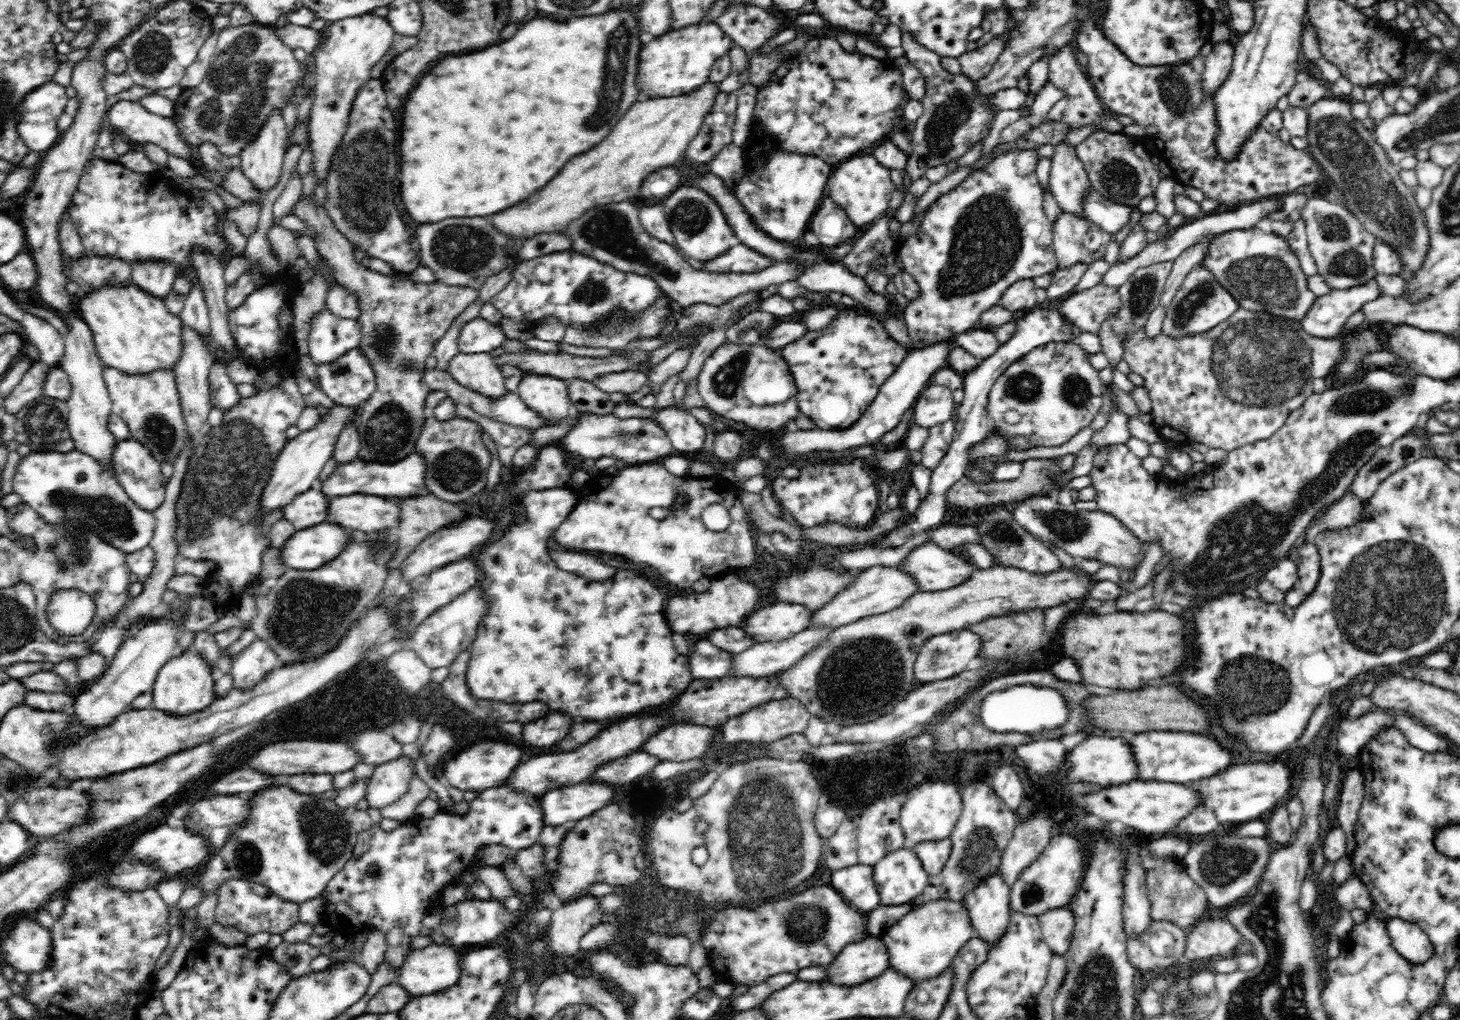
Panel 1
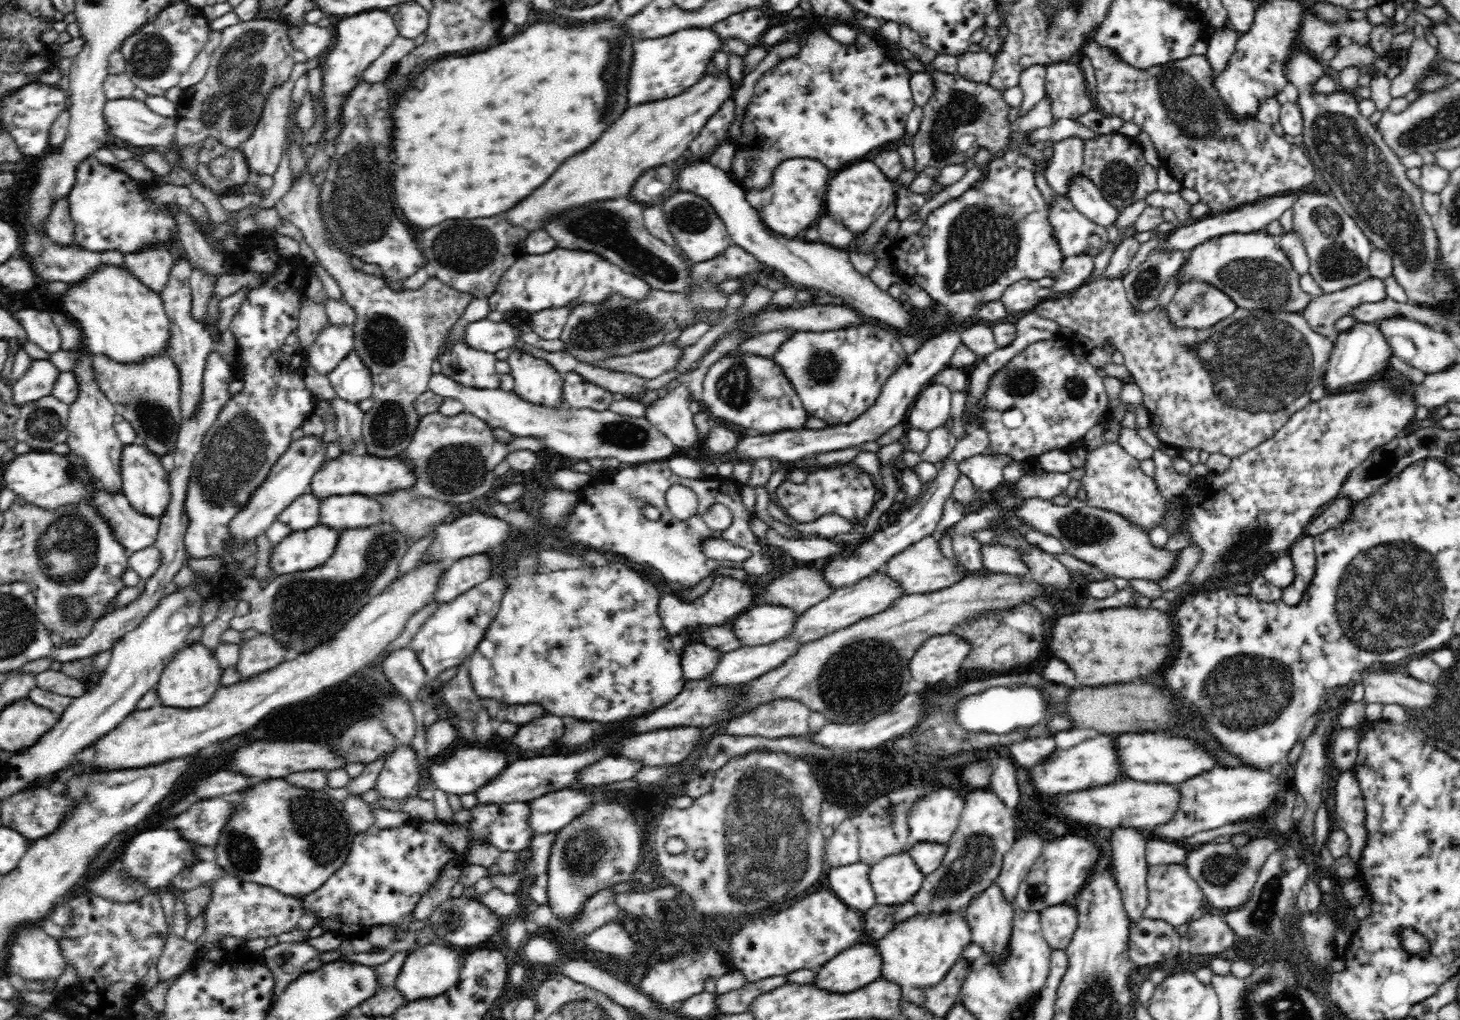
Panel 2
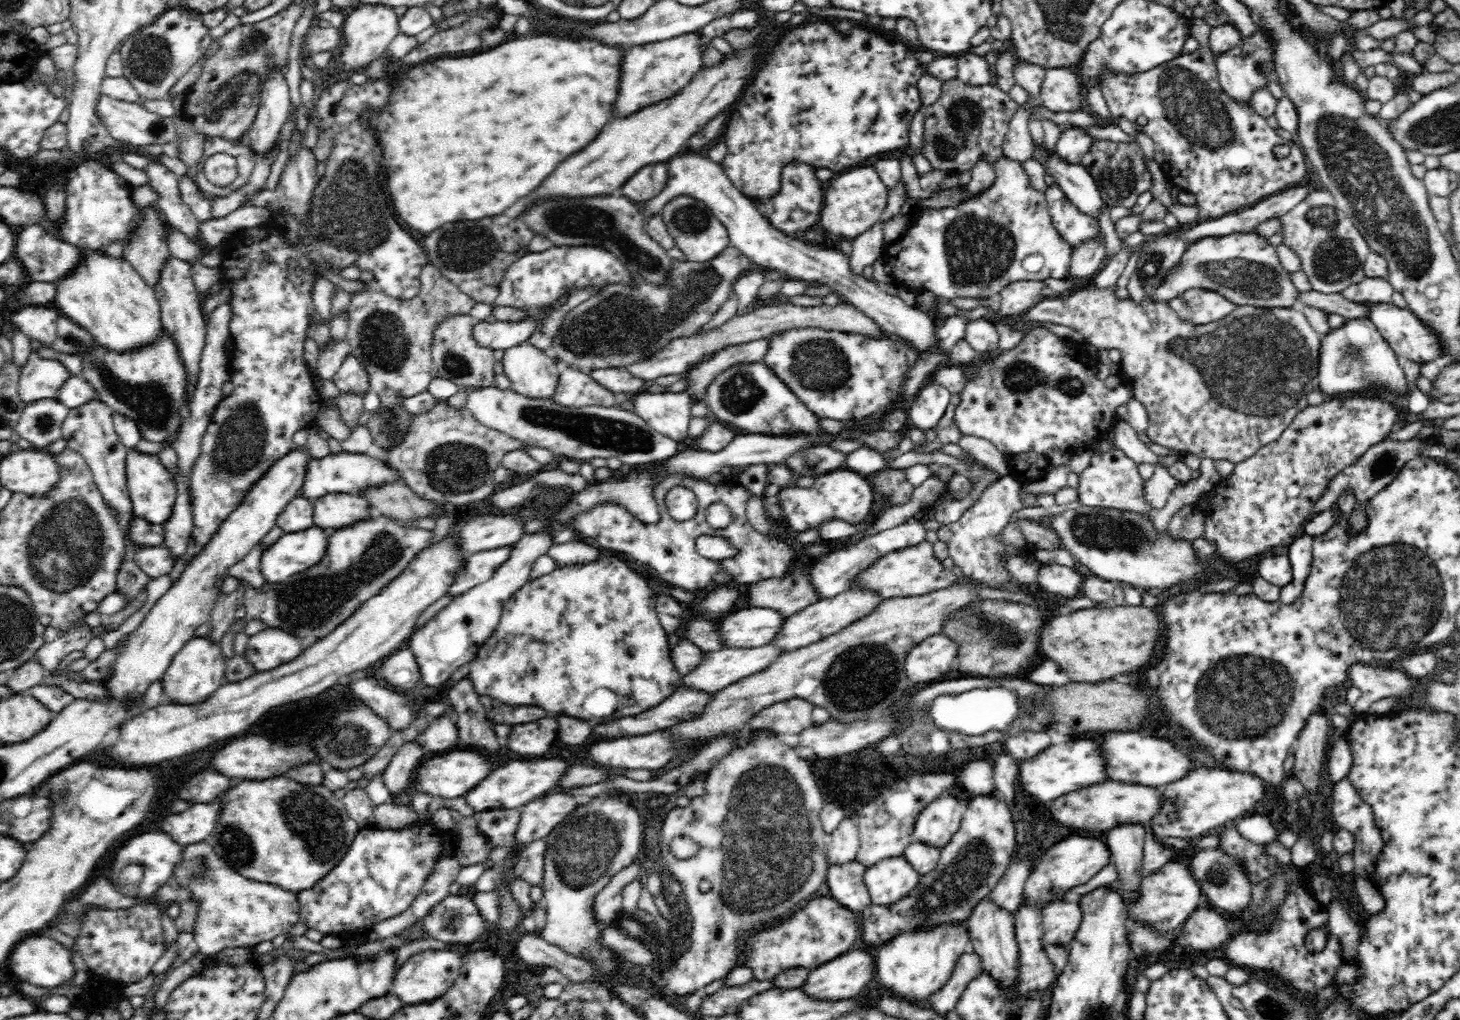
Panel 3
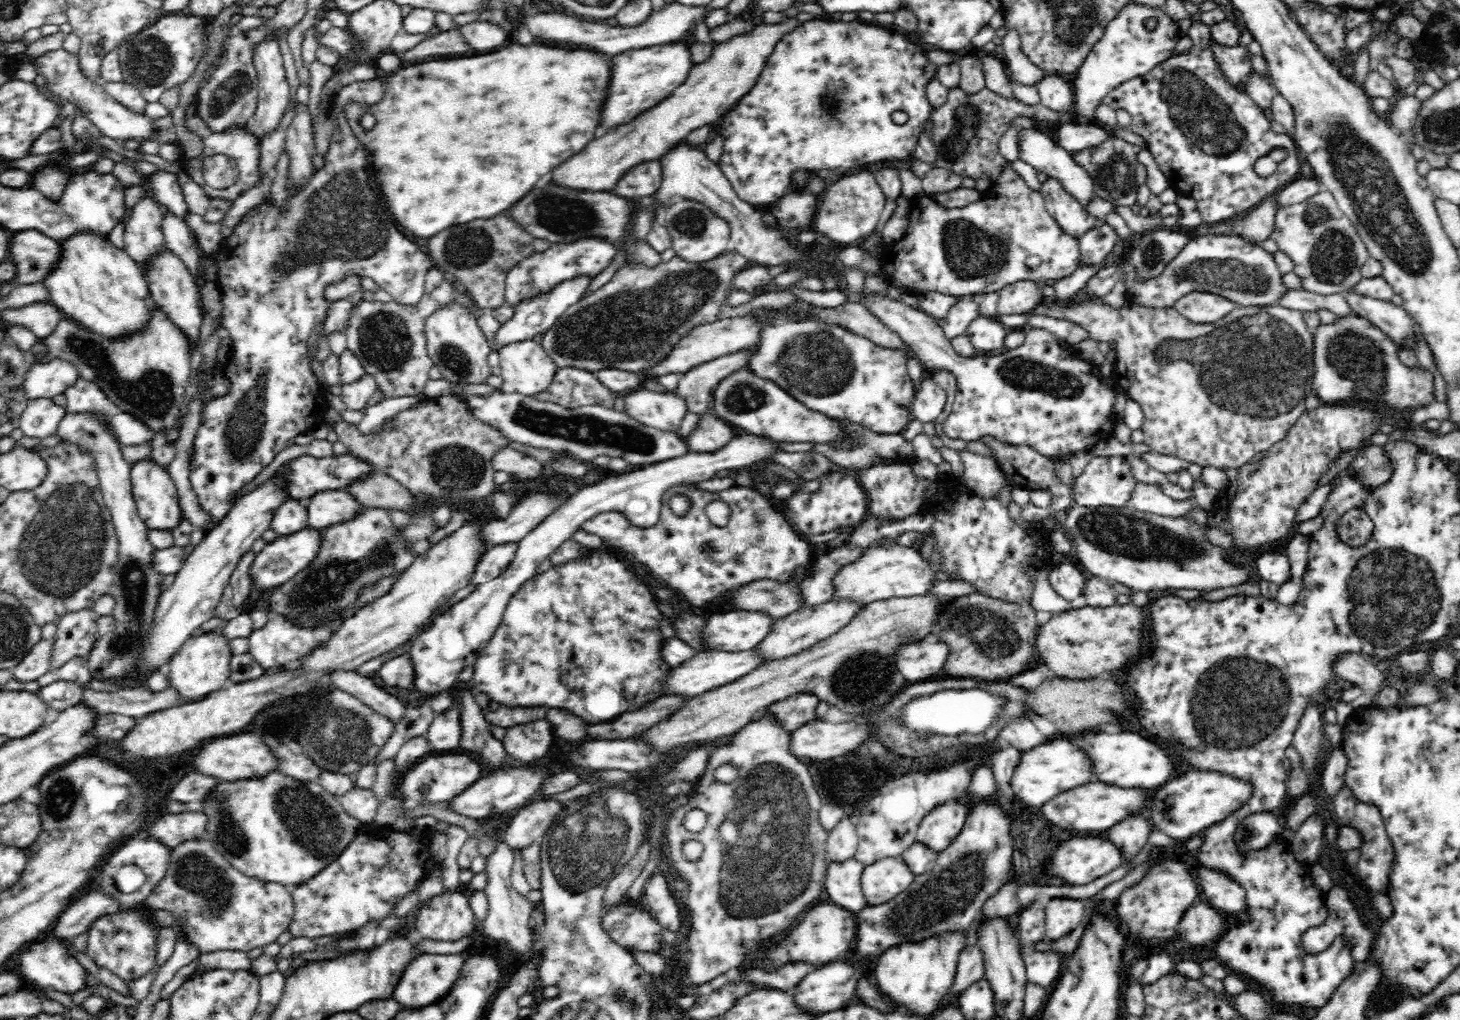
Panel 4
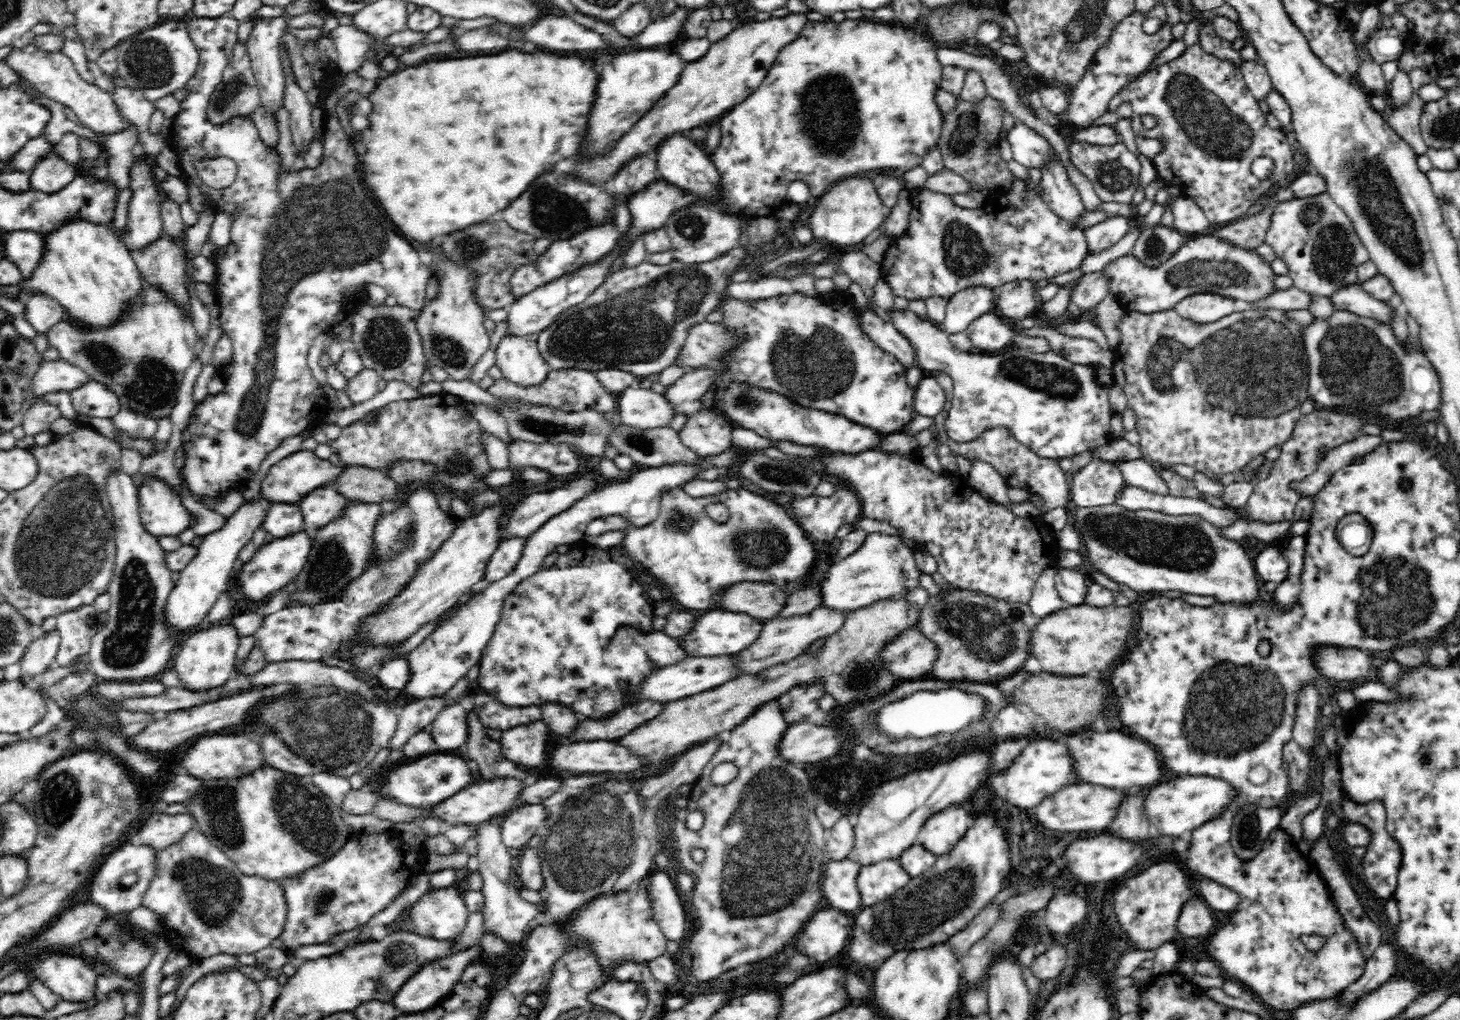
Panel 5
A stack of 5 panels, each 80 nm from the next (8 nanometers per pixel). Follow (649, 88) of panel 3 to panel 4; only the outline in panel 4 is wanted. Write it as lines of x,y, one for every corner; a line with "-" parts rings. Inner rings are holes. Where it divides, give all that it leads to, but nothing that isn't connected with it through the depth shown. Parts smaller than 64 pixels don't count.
690,38
604,56
610,58
612,76
608,98
602,108
602,130
598,130
597,136
633,121
645,110
655,107
661,100
670,96
674,88
678,88
686,80
690,68
694,65
690,59
689,40

